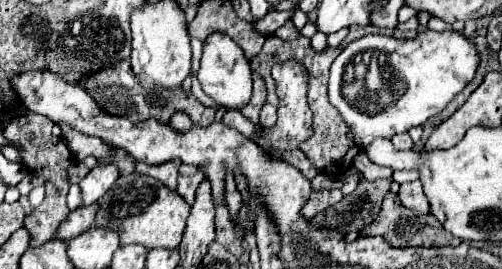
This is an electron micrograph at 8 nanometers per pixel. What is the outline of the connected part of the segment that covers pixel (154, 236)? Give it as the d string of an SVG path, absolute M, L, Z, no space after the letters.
M135 173L119 177L115 185L99 199L95 225L103 229L113 229L119 235L121 247L137 243L147 249L175 249L181 243L189 211L189 205L175 191L169 191L161 181Z

